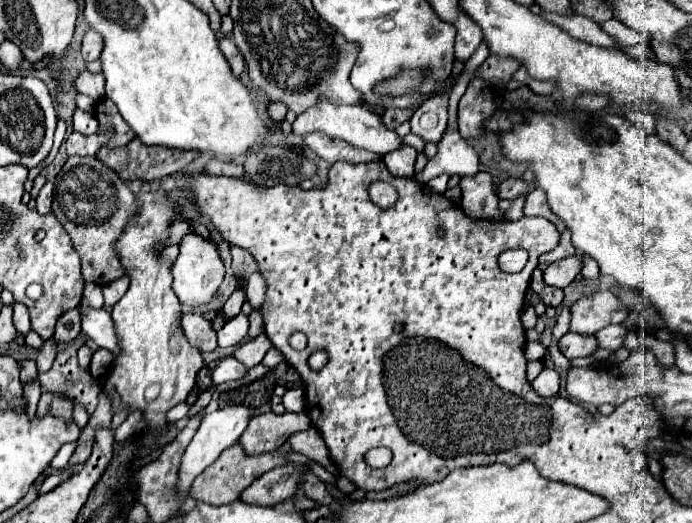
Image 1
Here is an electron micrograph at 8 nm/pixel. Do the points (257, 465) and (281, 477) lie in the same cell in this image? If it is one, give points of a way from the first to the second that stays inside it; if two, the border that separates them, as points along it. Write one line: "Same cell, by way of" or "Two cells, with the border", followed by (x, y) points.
Two cells, with the border (239, 500), (241, 493), (261, 475), (271, 471), (271, 469), (276, 469), (290, 463)

